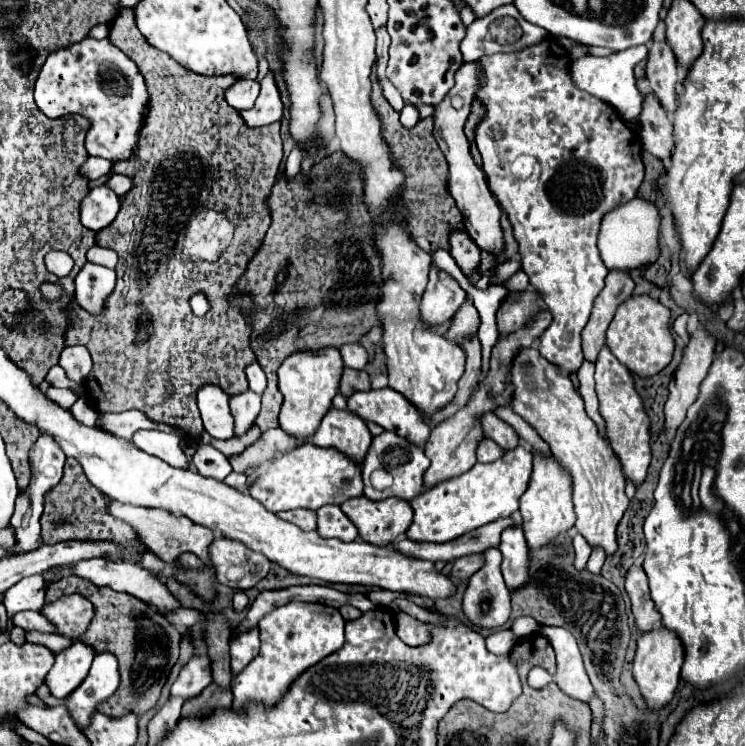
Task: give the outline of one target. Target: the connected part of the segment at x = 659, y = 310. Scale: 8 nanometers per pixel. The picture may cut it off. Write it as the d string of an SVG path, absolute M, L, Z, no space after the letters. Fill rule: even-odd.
M633 295L617 307L617 313L607 329L607 347L629 371L641 377L651 377L671 361L675 349L669 331L669 319L671 313L665 305L651 299L649 295Z

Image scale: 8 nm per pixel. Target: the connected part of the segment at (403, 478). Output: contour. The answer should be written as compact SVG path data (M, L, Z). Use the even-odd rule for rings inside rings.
M383 431L381 435L373 437L373 443L363 459L363 481L365 481L365 497L371 499L371 501L381 501L381 499L387 499L387 497L399 497L399 499L413 499L417 497L419 493L423 493L423 473L427 471L429 467L429 459L425 457L423 449L409 443L407 439L391 433L391 431ZM375 469L387 469L391 475L393 475L393 485L385 491L377 491L373 489L371 481L369 481L369 475L375 471Z

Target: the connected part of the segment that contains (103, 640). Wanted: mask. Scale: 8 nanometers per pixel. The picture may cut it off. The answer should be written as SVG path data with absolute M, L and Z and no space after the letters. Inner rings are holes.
M75 575L49 583L45 589L45 603L51 603L61 595L69 593L79 593L95 605L95 617L87 629L87 635L83 635L81 641L93 645L99 653L113 651L119 657L121 667L119 693L115 693L111 701L105 701L105 705L99 705L99 713L109 717L123 717L127 713L141 715L147 709L151 709L157 703L159 693L167 681L167 675L179 657L181 633L177 631L177 627L171 625L161 613L157 613L141 599L131 597L129 593L117 593L107 587L97 587L95 583L83 581Z

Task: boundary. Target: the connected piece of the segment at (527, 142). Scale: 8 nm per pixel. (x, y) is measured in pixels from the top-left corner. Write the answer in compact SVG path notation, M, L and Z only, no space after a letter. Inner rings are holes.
M555 39L541 41L519 53L483 57L481 65L485 71L485 83L475 97L483 101L487 113L475 129L475 141L483 157L483 171L487 175L489 189L507 211L513 225L513 233L519 243L521 269L529 275L531 287L541 293L543 303L553 315L553 323L541 335L539 353L567 373L573 373L583 361L581 331L589 321L593 299L603 289L603 279L609 271L603 265L597 247L599 227L607 213L635 199L643 181L643 161L639 135L621 121L619 113L615 113L611 105L573 85L567 73L569 61L569 53ZM519 155L533 155L537 159L533 175L525 181L515 179L509 171L511 163Z

